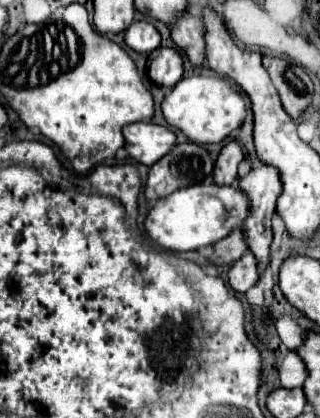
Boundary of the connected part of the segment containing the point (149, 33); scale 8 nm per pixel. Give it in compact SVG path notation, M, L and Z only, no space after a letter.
M133 22L125 32L123 32L123 42L135 50L135 52L153 52L161 44L161 36L157 28L149 22Z

